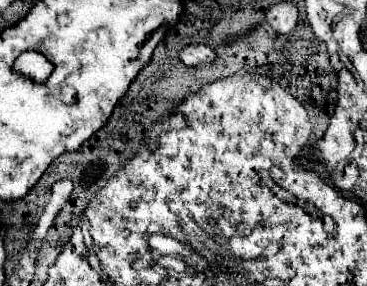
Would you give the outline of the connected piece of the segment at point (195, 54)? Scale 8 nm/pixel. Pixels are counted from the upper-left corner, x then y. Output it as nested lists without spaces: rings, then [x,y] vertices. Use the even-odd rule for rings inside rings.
[[[189,44],[179,52],[179,60],[185,66],[197,66],[197,64],[211,64],[215,60],[215,52],[213,48],[205,46],[205,44]]]

